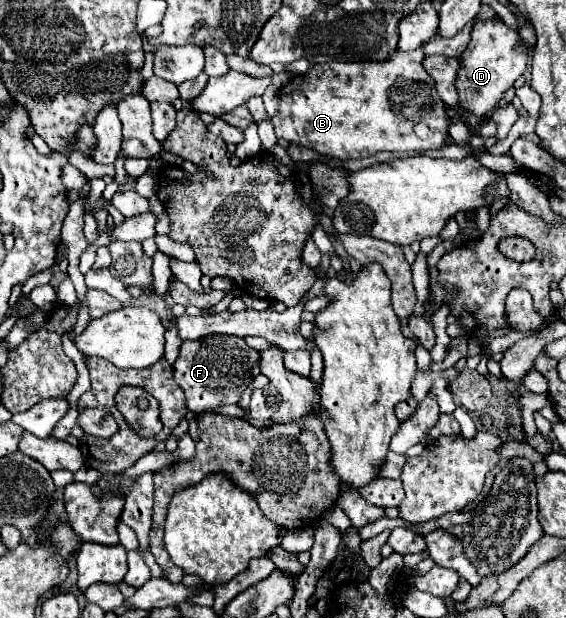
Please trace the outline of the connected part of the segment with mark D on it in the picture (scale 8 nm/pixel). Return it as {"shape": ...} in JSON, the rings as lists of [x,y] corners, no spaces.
{"shape":[[[501,19],[497,21],[479,21],[471,31],[471,43],[459,57],[461,67],[457,71],[457,95],[461,115],[485,117],[489,115],[497,103],[503,99],[503,93],[513,87],[517,77],[521,77],[527,69],[527,45],[519,39],[519,33],[509,29]]]}

